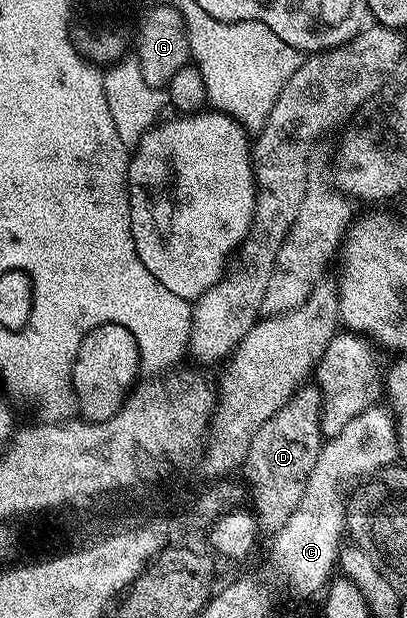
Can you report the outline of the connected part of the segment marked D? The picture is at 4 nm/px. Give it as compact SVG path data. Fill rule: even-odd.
M303 385L295 391L294 395L282 405L279 411L266 416L265 421L256 429L248 448L248 455L244 464L246 475L254 486L250 495L254 498L253 514L258 520L258 526L263 532L277 533L292 516L305 492L309 473L316 464L317 455L322 449L324 436L322 433L323 393L317 386Z

